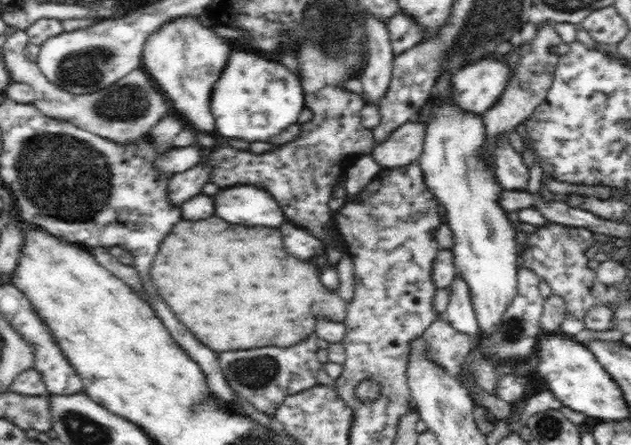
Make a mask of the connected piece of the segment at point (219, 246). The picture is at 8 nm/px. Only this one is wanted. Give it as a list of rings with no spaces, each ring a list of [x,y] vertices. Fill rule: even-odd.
[[[209,218],[209,220],[197,220],[197,222],[189,222],[183,220],[179,224],[175,224],[175,230],[171,230],[171,234],[163,240],[163,246],[159,248],[159,254],[155,258],[155,266],[151,266],[151,278],[155,278],[155,286],[159,286],[159,294],[163,294],[163,300],[167,302],[167,306],[171,306],[171,312],[175,316],[179,316],[179,322],[183,322],[191,334],[201,340],[205,346],[209,346],[215,352],[227,352],[227,350],[247,350],[247,348],[255,348],[255,346],[278,346],[287,348],[297,345],[303,338],[307,338],[316,329],[316,323],[321,318],[329,321],[343,322],[346,316],[346,308],[348,303],[341,299],[335,290],[329,290],[323,286],[319,280],[321,270],[317,270],[317,266],[313,266],[315,262],[301,262],[293,256],[289,256],[283,248],[283,240],[281,240],[281,232],[275,228],[247,228],[247,226],[235,226],[235,224],[227,224],[221,218]]]

